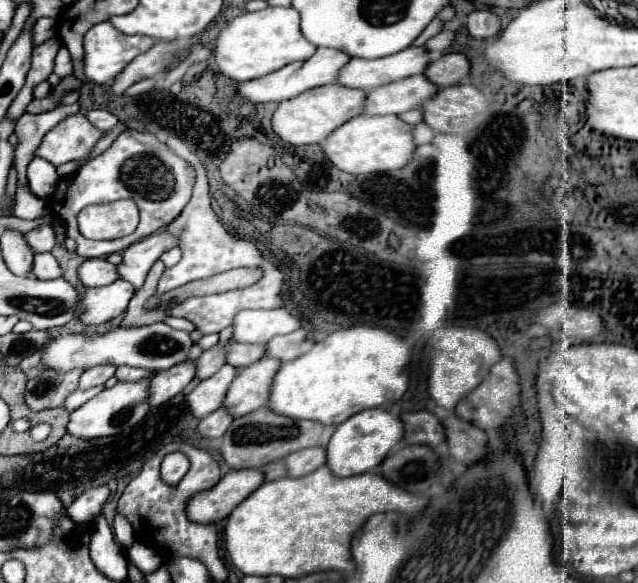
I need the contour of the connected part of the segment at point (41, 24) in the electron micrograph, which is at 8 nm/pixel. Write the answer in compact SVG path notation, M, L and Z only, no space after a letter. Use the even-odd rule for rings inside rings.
M38 18L34 24L34 42L36 46L48 38L56 36L56 20L54 18Z

